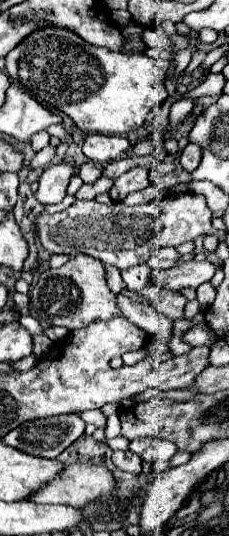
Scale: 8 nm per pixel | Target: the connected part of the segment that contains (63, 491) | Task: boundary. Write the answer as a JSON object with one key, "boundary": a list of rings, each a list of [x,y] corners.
{"boundary":[[[74,463],[66,465],[60,477],[54,477],[50,485],[44,485],[40,493],[32,493],[28,501],[46,505],[72,505],[82,507],[88,501],[98,499],[102,493],[112,493],[116,479],[102,465]]]}

